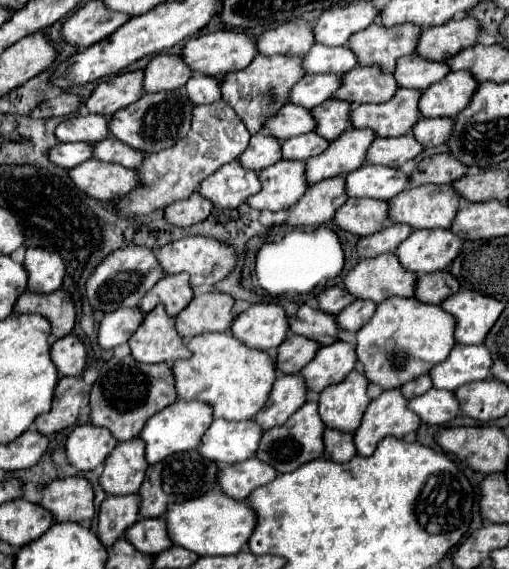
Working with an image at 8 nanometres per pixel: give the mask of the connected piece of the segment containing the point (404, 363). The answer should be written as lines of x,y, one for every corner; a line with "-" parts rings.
393,296
381,302
375,316
357,332
357,358
365,376
383,390
389,390
427,374
433,366
443,362
457,344
457,340
453,340
455,324
453,316
441,306
423,304
417,298

